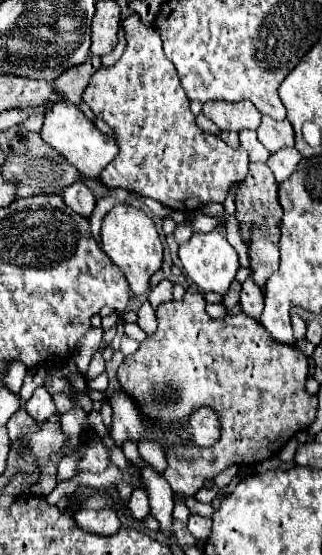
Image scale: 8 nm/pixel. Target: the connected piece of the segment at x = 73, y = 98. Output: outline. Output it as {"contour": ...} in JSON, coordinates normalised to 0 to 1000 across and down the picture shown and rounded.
{"contour":[[[270,101],[270,108],[245,119],[214,123],[202,133],[189,133],[171,148],[165,148],[165,162],[171,169],[214,187],[252,187],[252,169],[283,141],[283,133],[314,123],[314,105],[307,101]]]}

